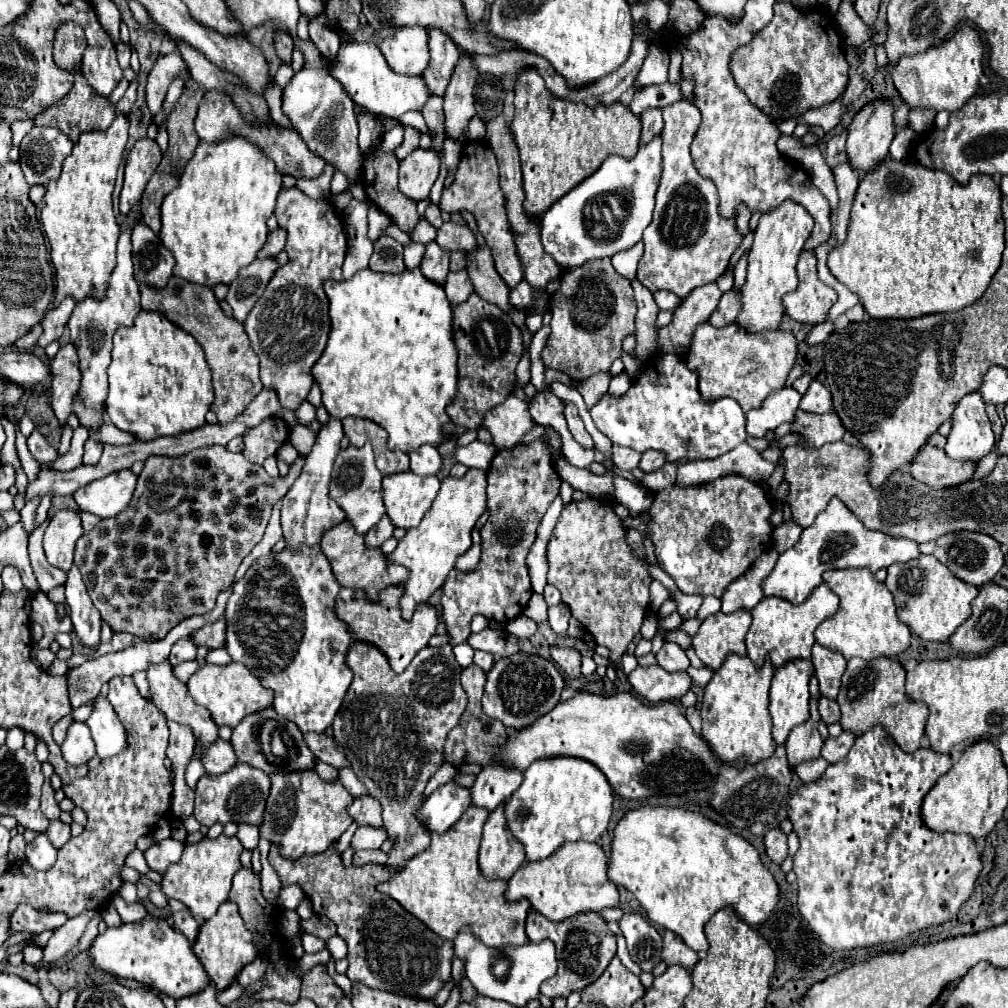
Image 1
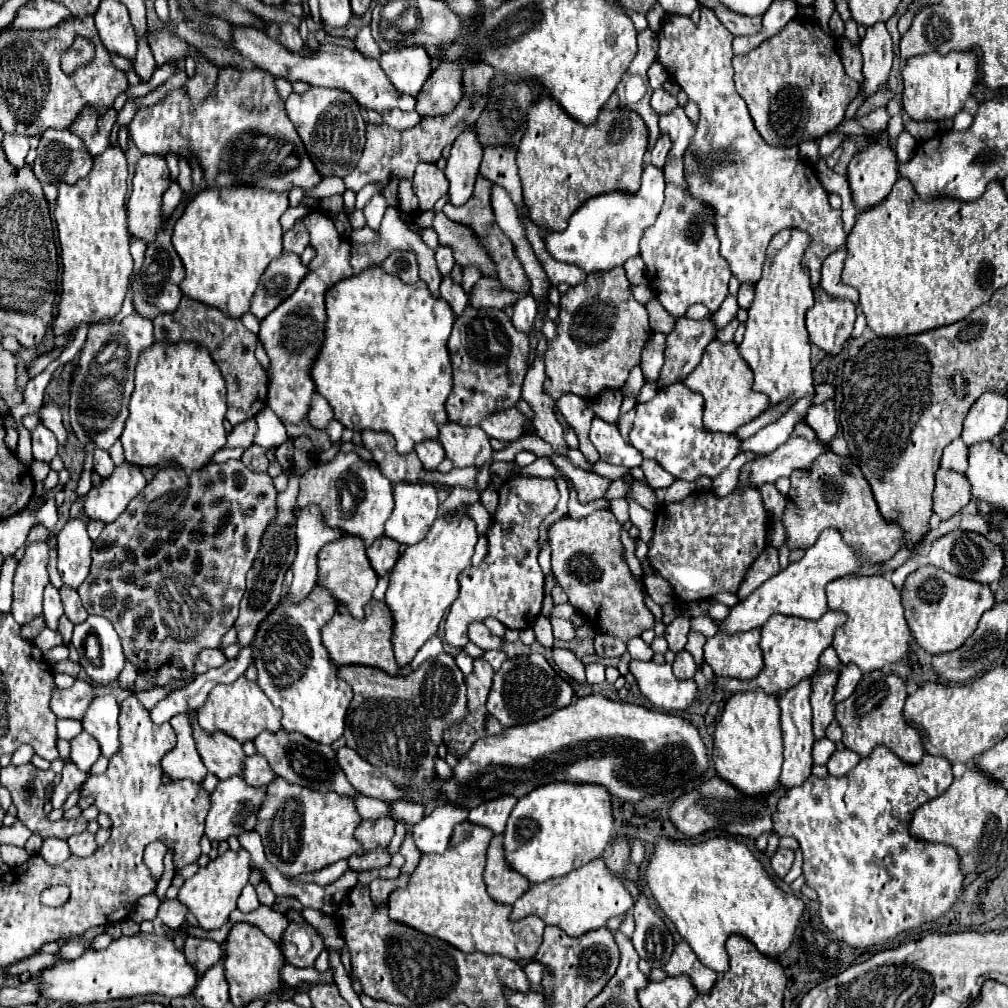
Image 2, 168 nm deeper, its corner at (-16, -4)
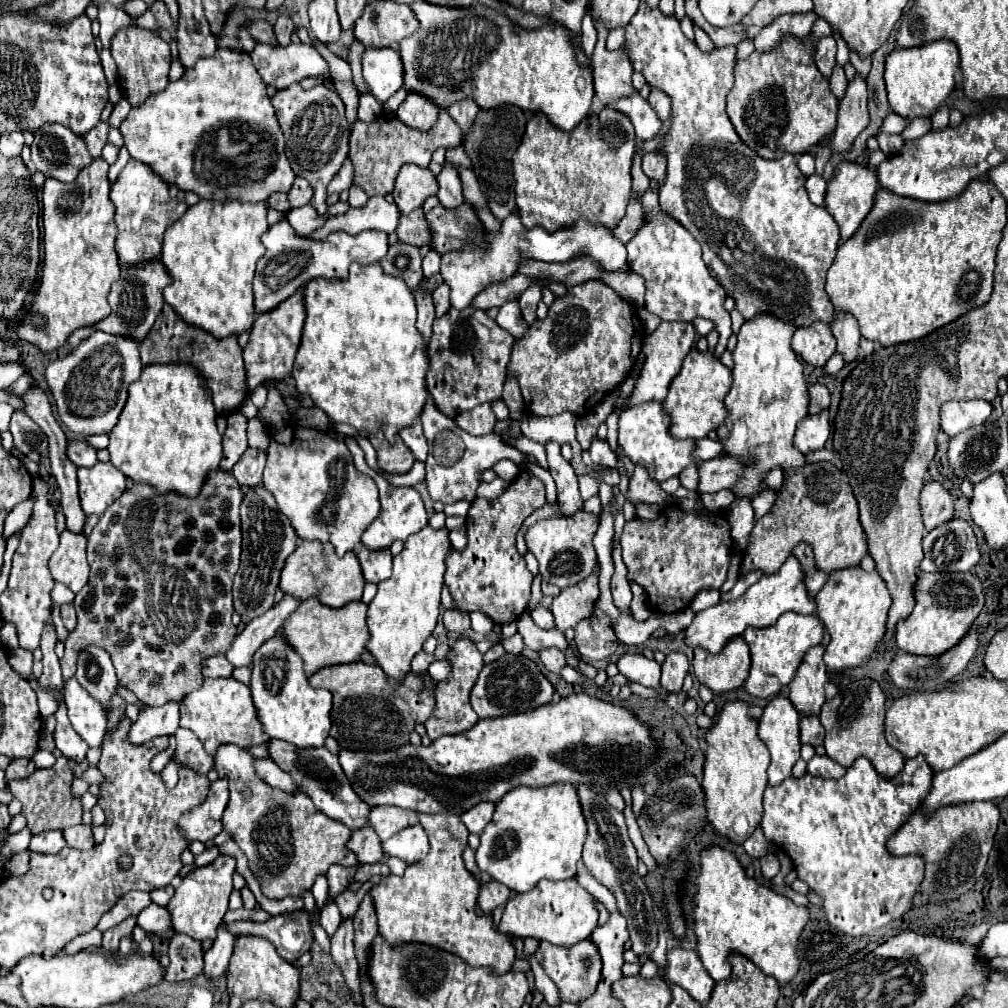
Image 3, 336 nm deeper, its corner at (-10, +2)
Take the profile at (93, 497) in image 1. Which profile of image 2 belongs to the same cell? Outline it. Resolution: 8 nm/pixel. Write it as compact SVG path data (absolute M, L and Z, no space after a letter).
M126 463L116 465L112 475L94 485L84 501L84 513L88 519L98 519L104 523L114 521L124 513L128 501L136 497L146 485L146 477L140 469Z

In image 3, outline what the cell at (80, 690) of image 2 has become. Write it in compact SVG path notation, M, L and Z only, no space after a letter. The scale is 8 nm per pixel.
M30 681L36 695L38 695L38 707L40 707L40 715L42 717L48 717L52 715L54 711L58 711L58 699L60 699L60 693L58 691L50 691L50 689L42 689L36 681Z

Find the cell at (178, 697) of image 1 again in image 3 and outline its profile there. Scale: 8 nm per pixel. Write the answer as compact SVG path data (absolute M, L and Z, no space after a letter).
M222 745L214 755L214 769L218 777L228 777L230 781L230 801L222 817L224 831L230 831L246 853L250 869L258 877L266 897L300 897L304 889L312 887L316 875L326 873L330 865L358 865L356 855L346 847L352 831L342 827L342 823L334 823L334 819L326 819L302 791L276 791L262 781L252 767L250 753L238 745Z

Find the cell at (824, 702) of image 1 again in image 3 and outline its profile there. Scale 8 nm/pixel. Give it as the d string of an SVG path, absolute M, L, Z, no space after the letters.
M804 717L800 719L800 739L802 743L810 745L822 745L824 741L824 727L818 717Z

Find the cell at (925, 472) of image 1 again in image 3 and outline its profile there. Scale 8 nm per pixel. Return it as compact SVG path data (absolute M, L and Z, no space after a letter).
M928 481L926 487L920 493L920 505L922 505L922 519L926 531L932 531L934 527L950 521L954 517L954 495L938 481Z

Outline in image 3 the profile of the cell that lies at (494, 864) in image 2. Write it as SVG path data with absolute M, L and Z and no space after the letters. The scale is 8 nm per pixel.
M488 881L480 887L480 897L478 897L478 905L482 911L494 911L496 907L504 905L510 897L510 889L502 887L498 881Z

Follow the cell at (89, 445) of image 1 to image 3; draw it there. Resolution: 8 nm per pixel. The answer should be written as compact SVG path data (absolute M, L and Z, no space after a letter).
M74 441L68 445L68 457L78 465L78 467L94 467L96 459L96 449L88 445L86 441Z

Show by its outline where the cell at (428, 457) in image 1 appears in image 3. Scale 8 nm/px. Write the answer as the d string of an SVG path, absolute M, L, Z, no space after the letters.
M420 421L410 425L410 427L406 427L406 429L402 429L400 437L412 449L412 453L414 453L414 457L418 461L426 461L426 457L428 457L428 443L426 443L426 437L422 433L422 423Z

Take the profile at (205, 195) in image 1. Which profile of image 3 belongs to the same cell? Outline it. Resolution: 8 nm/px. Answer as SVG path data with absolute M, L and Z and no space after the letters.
M200 199L174 225L166 229L162 263L172 275L164 299L174 311L214 337L242 333L254 323L252 279L256 261L266 253L260 237L268 231L268 207L262 203Z

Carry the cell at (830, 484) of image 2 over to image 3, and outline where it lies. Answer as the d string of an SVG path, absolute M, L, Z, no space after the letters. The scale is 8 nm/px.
M820 461L820 463L810 463L810 465L806 463L794 471L786 471L786 481L778 493L776 503L772 505L770 513L760 517L756 527L752 529L750 545L744 555L742 575L748 573L750 569L762 569L764 573L776 573L800 541L806 541L812 545L814 555L816 555L816 565L824 571L860 565L860 561L868 555L866 533L862 531L862 525L858 523L858 501L854 499L854 493L850 491L850 483L846 479L846 473L842 473L830 461Z

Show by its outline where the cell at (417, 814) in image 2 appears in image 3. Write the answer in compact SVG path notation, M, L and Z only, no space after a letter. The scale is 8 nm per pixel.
M418 815L424 825L430 851L428 855L406 867L404 875L388 875L376 883L370 893L378 913L378 929L390 945L418 941L436 945L444 951L460 955L472 967L492 967L496 973L510 971L516 961L514 937L500 933L492 925L492 913L476 913L480 881L466 869L462 853L468 847L468 831L458 815Z

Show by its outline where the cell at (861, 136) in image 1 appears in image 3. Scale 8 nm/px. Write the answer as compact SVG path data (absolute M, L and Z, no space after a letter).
M842 161L836 171L834 177L828 181L828 191L826 191L826 209L828 213L836 219L838 227L840 227L840 237L842 241L852 237L854 231L860 227L862 219L868 215L868 211L872 209L872 201L874 195L878 191L878 175L874 175L874 169L870 169L868 165L862 163L854 163L854 161Z

